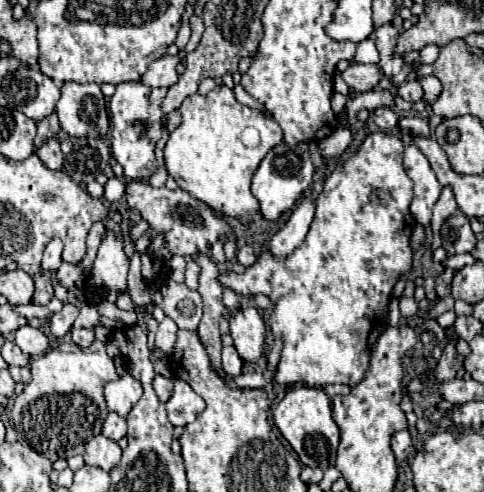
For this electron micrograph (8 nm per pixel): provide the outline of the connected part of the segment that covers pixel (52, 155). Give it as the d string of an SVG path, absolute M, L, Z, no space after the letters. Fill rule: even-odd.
M48 139L48 141L38 149L38 157L40 157L40 161L42 161L48 169L52 169L52 171L62 169L62 151L60 151L58 139Z

